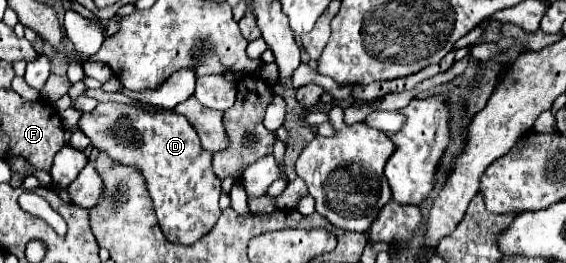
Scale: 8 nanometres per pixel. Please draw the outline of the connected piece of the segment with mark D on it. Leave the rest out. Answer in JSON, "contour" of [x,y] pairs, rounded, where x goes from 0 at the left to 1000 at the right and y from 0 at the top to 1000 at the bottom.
{"contour":[[[175,388],[164,426],[154,426],[140,449],[140,494],[161,532],[161,555],[175,578],[196,593],[200,616],[217,631],[235,631],[249,654],[256,715],[270,760],[270,798],[281,844],[284,882],[299,920],[309,928],[341,928],[362,897],[387,837],[390,791],[390,684],[373,646],[373,586],[362,578],[352,548],[352,517],[327,441],[309,433],[306,418],[270,411],[256,418],[256,395],[214,395],[214,388]]]}

